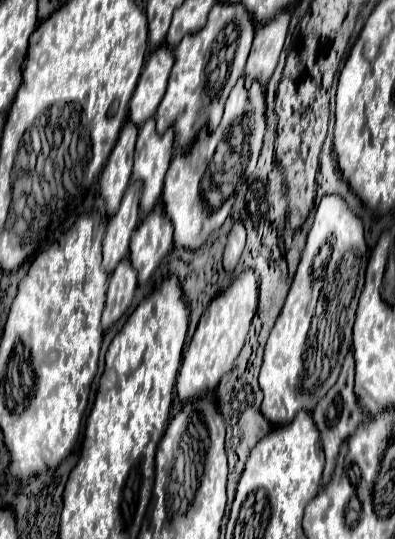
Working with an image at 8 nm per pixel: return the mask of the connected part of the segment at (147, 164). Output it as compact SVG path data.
M148 119L138 133L134 173L132 179L142 183L140 191L140 219L144 219L160 201L164 175L172 161L172 129L168 133L156 131L156 121Z

